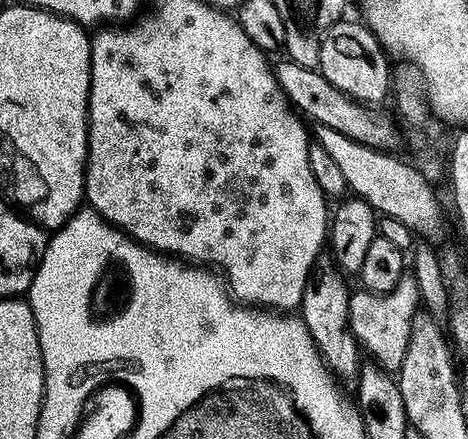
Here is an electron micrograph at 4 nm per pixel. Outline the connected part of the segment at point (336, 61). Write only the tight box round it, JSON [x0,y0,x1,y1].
[319,19,390,107]

